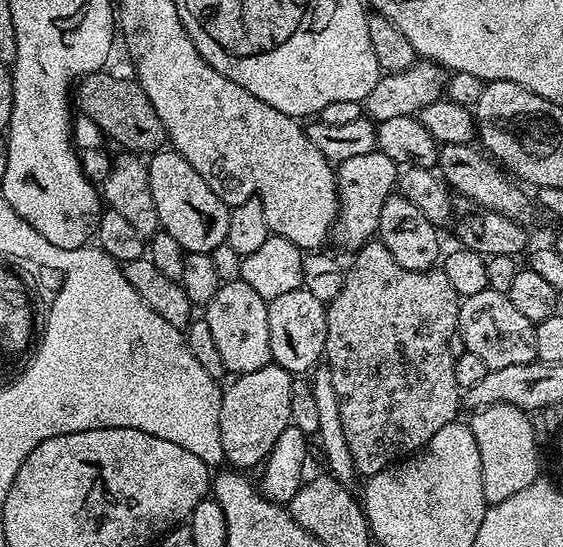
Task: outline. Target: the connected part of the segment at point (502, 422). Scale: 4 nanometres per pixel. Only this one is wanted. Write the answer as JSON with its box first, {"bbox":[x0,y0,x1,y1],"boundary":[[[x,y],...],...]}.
{"bbox":[470,404,540,505],"boundary":[[[494,404],[480,408],[470,417],[473,438],[477,438],[477,451],[481,453],[481,490],[488,505],[505,502],[540,479],[539,448],[535,445],[532,417],[512,404]]]}

